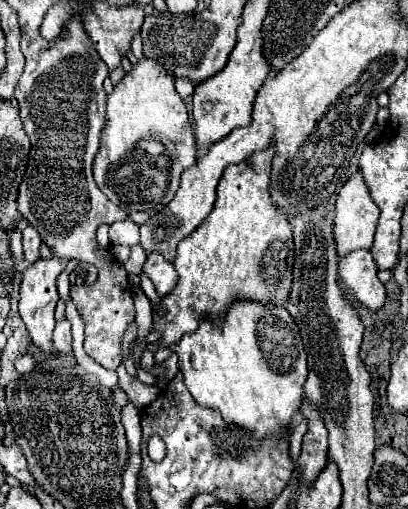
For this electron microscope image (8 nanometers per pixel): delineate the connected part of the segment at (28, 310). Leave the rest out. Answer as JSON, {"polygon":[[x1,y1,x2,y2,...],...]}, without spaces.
{"polygon":[[40,259,24,271,24,279,22,279,22,287,20,287,20,317,24,317,32,343,44,355,58,355,58,351,52,345,52,331,54,331,54,323,56,323,54,309,56,309,56,301,58,301,56,277,62,271,64,271,64,265,60,259]]}

